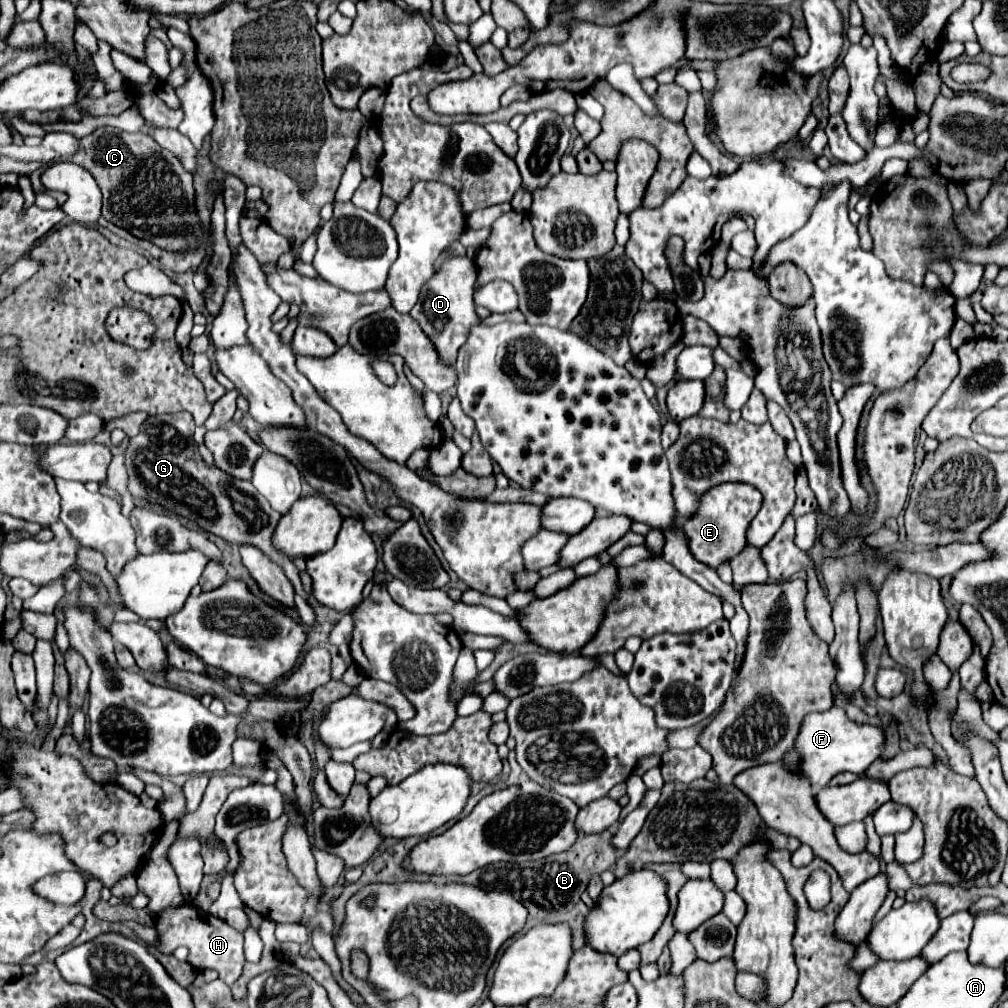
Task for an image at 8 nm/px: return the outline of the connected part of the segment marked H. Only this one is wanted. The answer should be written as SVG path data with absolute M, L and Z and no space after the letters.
M185 902L183 906L179 908L169 908L165 910L159 918L157 918L157 934L159 934L159 944L157 948L165 954L171 954L177 946L187 946L189 948L189 958L187 962L193 966L193 968L199 968L199 970L217 970L219 972L219 978L225 982L225 984L233 984L239 976L241 976L241 970L243 970L243 964L245 964L245 954L243 954L243 934L237 932L235 928L231 928L227 922L195 908L195 906L189 906L189 902Z

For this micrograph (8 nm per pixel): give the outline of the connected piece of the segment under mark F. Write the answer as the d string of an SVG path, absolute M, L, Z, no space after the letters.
M833 706L827 712L809 714L795 742L795 750L799 750L799 754L803 756L799 770L801 774L805 774L805 778L809 778L811 784L817 786L827 786L829 780L839 772L861 774L875 760L883 756L883 746L885 746L885 732L881 726L853 722L847 718L845 710L837 706Z

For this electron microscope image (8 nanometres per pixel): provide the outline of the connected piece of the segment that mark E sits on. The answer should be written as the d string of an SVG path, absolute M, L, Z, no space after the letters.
M725 482L721 486L713 486L713 490L707 490L701 496L697 514L693 514L693 518L687 518L683 522L683 530L691 554L699 562L717 570L723 562L729 562L733 556L743 552L749 546L747 544L749 524L757 516L761 502L763 502L763 494L755 486L741 484L741 482L737 484Z

